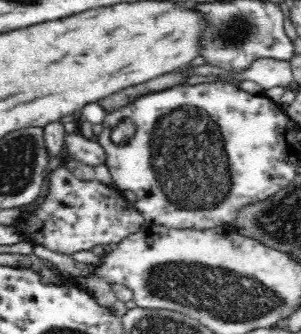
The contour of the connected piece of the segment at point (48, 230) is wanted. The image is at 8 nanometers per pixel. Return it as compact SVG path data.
M65 166L57 168L50 175L50 185L44 203L28 214L22 214L17 226L22 229L26 239L71 255L75 251L89 251L97 245L117 245L128 235L141 231L145 218L137 212L134 204L123 198L121 190L115 190L99 181L81 181Z

